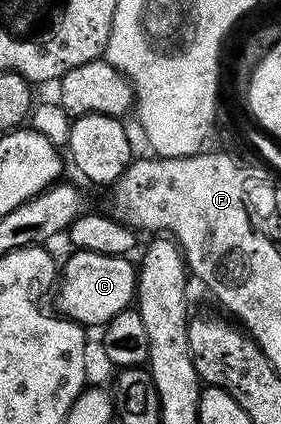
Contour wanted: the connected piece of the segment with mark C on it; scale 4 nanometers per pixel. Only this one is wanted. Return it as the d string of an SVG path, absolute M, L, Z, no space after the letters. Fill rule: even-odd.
M75 250L67 258L67 263L62 263L61 273L57 278L57 289L53 294L53 306L62 317L71 322L78 322L84 328L102 328L117 312L128 309L132 305L135 296L135 284L137 281L137 266L130 257L101 256L97 252L88 250Z

